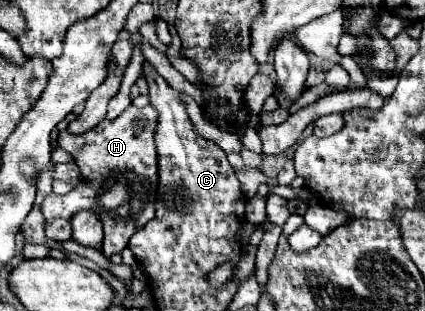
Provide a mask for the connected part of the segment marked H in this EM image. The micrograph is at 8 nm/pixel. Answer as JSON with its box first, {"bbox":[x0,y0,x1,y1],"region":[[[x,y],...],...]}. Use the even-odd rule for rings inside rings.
{"bbox":[42,105,158,257],"region":[[[130,105],[120,117],[114,121],[102,119],[98,127],[82,133],[72,135],[68,131],[60,131],[58,145],[70,153],[74,159],[80,159],[78,165],[82,169],[82,181],[76,189],[72,189],[66,195],[48,195],[42,203],[42,213],[46,221],[52,221],[56,217],[72,219],[74,213],[82,209],[94,209],[102,223],[104,223],[104,247],[102,253],[110,257],[112,253],[120,253],[128,239],[142,229],[150,219],[154,219],[154,201],[156,201],[156,187],[158,187],[158,157],[156,157],[156,145],[154,145],[154,129],[156,129],[158,113],[152,105],[146,105],[142,109]],[[114,185],[126,185],[132,193],[132,207],[128,217],[110,215],[100,203],[100,193],[112,189]]]}

